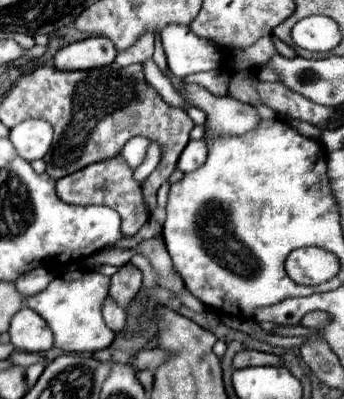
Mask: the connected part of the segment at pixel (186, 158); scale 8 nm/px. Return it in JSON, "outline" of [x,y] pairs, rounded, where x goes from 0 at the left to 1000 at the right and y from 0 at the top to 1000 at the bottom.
{"outline":[[[555,351],[520,391],[515,426],[526,426],[526,431],[567,426],[573,416],[596,411],[596,396],[602,396],[602,361],[590,351]]]}

